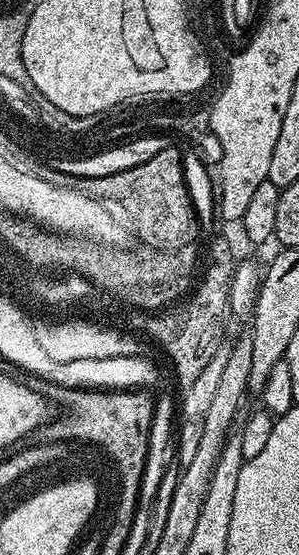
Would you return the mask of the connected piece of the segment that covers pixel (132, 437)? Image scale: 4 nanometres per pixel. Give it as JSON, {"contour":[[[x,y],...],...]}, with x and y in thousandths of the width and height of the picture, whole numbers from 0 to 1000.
{"contour":[[[147,688],[137,697],[140,710],[174,724],[214,726],[234,739],[231,744],[157,764],[124,769],[110,780],[120,787],[171,791],[191,787],[278,787],[318,791],[344,802],[378,802],[375,822],[398,834],[398,849],[418,863],[418,888],[395,899],[425,899],[438,892],[438,915],[455,919],[465,879],[478,859],[495,805],[512,787],[512,750],[518,746],[518,719],[485,701],[448,703],[355,703],[334,699],[231,699]]]}

